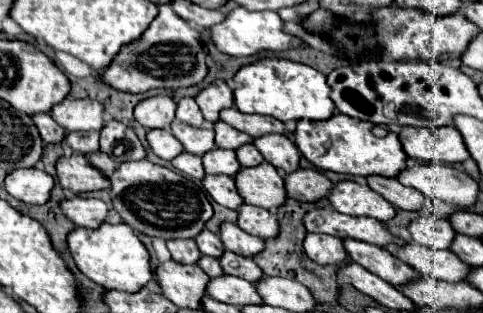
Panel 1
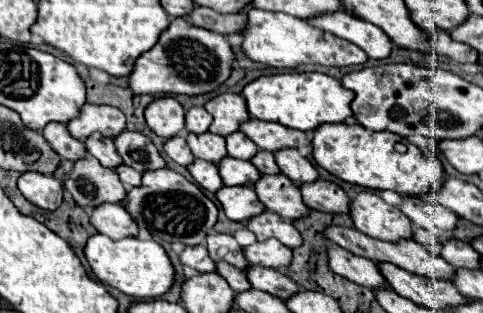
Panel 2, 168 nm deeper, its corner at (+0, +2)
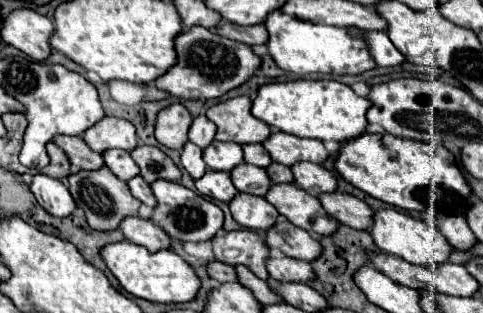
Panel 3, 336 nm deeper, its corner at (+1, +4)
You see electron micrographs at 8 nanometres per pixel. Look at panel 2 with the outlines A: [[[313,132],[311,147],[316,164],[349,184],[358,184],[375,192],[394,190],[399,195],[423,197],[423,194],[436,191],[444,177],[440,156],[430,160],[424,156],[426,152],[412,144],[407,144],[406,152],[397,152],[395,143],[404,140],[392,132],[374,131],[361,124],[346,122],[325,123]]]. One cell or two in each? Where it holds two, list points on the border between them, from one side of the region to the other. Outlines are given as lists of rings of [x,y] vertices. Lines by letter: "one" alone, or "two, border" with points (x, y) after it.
A: one

